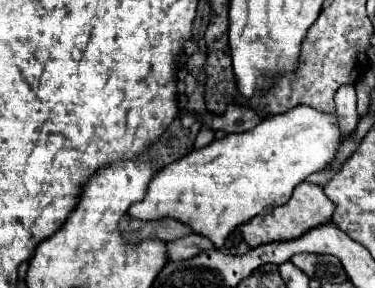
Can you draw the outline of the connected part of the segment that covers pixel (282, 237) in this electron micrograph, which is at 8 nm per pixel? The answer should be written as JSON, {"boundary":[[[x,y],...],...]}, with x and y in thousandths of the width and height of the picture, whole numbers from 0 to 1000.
{"boundary":[[[803,632],[781,660],[781,681],[771,688],[765,708],[728,722],[717,743],[669,757],[664,771],[637,785],[637,806],[648,813],[653,840],[669,861],[685,861],[685,854],[717,847],[717,840],[765,840],[765,833],[797,826],[803,813],[813,813],[813,806],[824,806],[824,799],[835,799],[845,785],[861,785],[861,778],[883,771],[888,736],[893,736],[893,708],[861,674],[856,646],[829,639],[829,632]]]}

